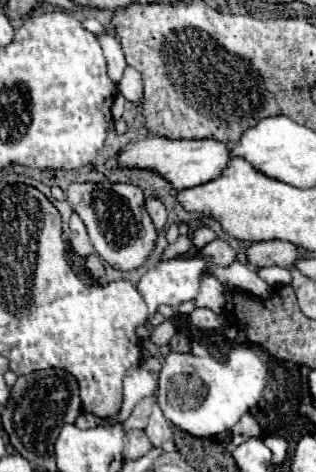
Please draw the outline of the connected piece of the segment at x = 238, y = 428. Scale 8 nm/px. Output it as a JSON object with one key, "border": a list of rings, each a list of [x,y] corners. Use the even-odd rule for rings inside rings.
{"border":[[[245,414],[233,428],[231,434],[247,434],[247,436],[261,436],[261,428],[251,414]]]}

